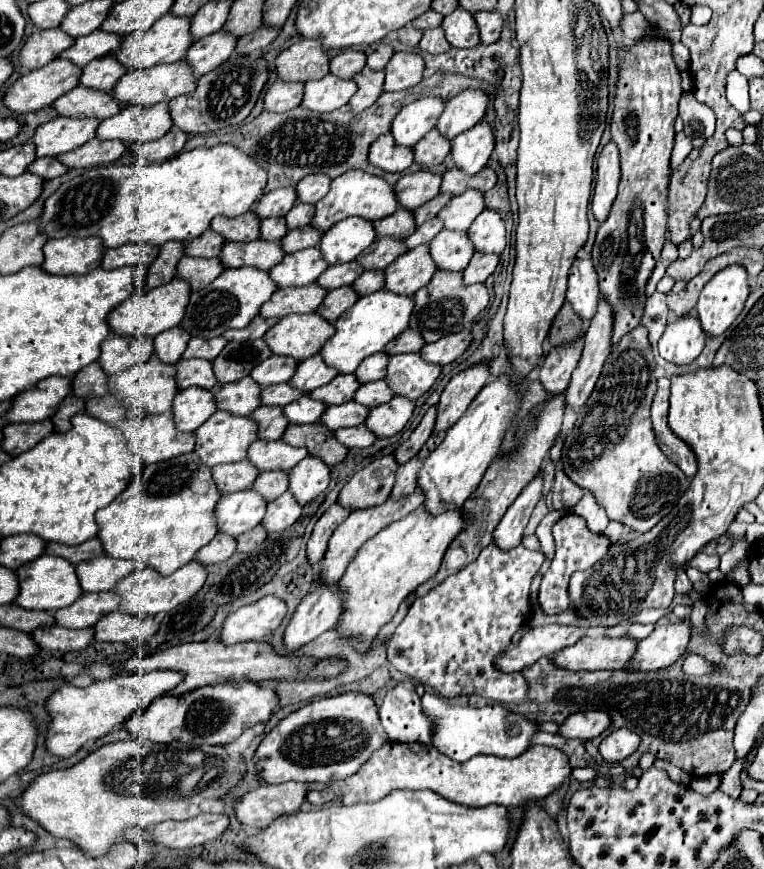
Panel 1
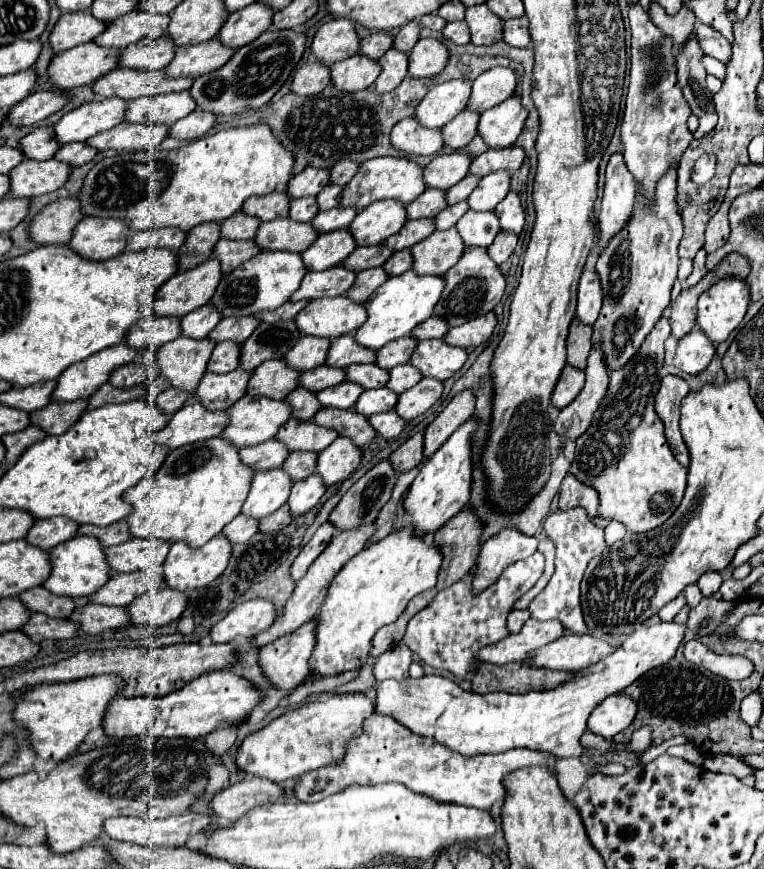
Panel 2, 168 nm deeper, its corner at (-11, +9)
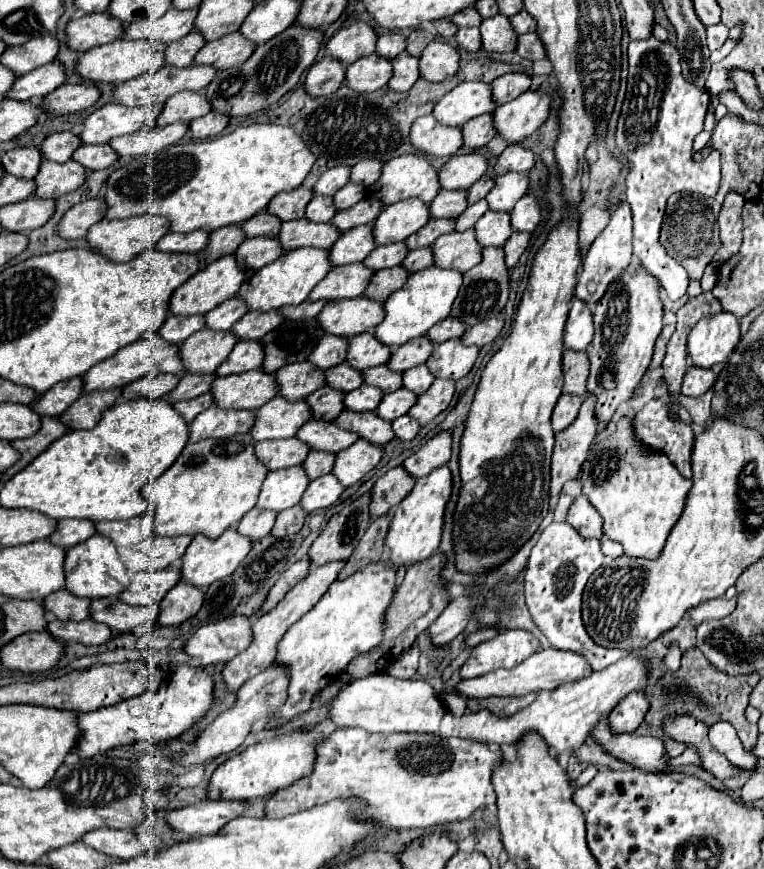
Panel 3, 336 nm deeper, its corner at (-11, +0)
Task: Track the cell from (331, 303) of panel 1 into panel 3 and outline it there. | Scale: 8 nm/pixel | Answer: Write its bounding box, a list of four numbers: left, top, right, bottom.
[364,266,408,302]

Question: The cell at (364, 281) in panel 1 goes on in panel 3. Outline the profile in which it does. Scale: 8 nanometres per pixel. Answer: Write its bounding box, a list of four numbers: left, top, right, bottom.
[402,248,432,274]

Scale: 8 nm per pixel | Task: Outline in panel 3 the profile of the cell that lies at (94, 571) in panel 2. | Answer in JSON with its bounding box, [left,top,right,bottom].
[64,534,130,598]

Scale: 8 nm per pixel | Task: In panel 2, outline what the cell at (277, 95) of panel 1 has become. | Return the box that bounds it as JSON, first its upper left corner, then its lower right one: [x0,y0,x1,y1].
[292,59,330,95]

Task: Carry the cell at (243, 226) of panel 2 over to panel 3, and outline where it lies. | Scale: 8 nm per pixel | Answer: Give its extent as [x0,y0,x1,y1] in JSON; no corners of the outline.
[242,210,280,238]

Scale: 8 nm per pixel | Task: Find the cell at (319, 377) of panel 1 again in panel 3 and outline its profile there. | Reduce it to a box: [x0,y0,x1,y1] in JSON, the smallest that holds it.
[346,332,390,370]

